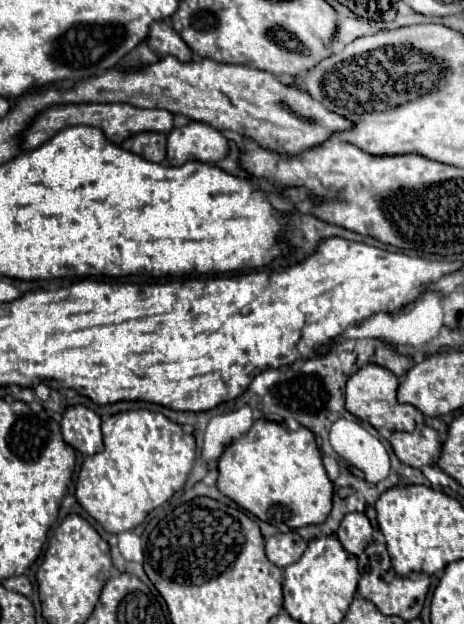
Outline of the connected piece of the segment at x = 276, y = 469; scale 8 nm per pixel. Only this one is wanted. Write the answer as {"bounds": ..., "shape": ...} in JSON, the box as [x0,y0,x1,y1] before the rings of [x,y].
{"bounds":[217,421,333,529],"shape":[[[255,421],[219,459],[217,489],[237,505],[279,529],[299,529],[327,519],[333,507],[333,483],[321,461],[315,435],[307,427],[289,431],[273,421]]]}

